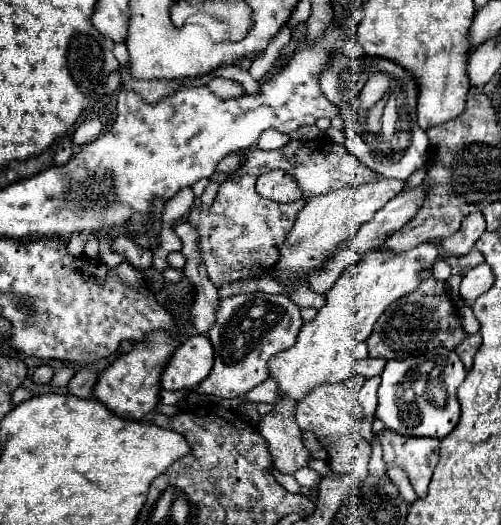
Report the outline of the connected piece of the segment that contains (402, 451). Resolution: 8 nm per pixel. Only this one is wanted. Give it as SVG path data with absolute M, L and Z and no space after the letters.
M391 429L379 433L385 465L397 465L407 475L419 497L427 495L433 469L439 461L439 439L405 437Z

